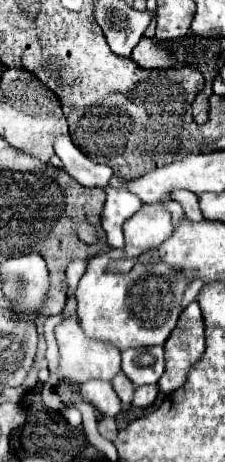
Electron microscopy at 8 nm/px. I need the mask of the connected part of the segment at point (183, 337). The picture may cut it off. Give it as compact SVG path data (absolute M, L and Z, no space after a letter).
M193 301L183 309L177 327L165 343L165 373L159 379L159 389L163 393L173 393L179 389L191 371L191 367L205 353L205 325L199 305Z

